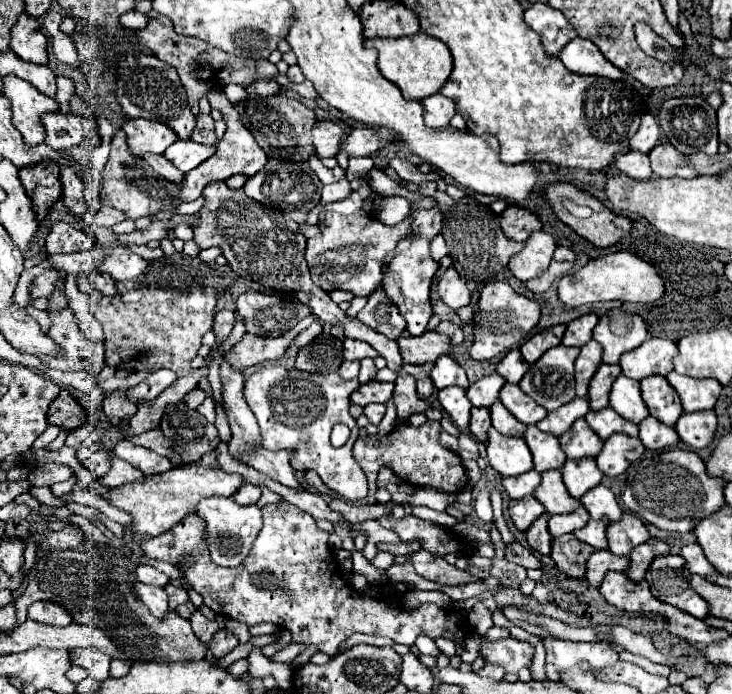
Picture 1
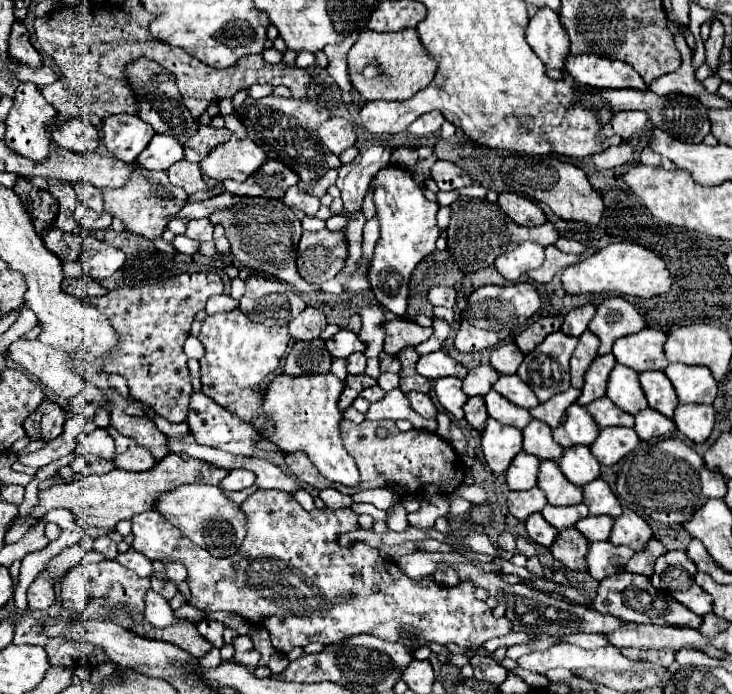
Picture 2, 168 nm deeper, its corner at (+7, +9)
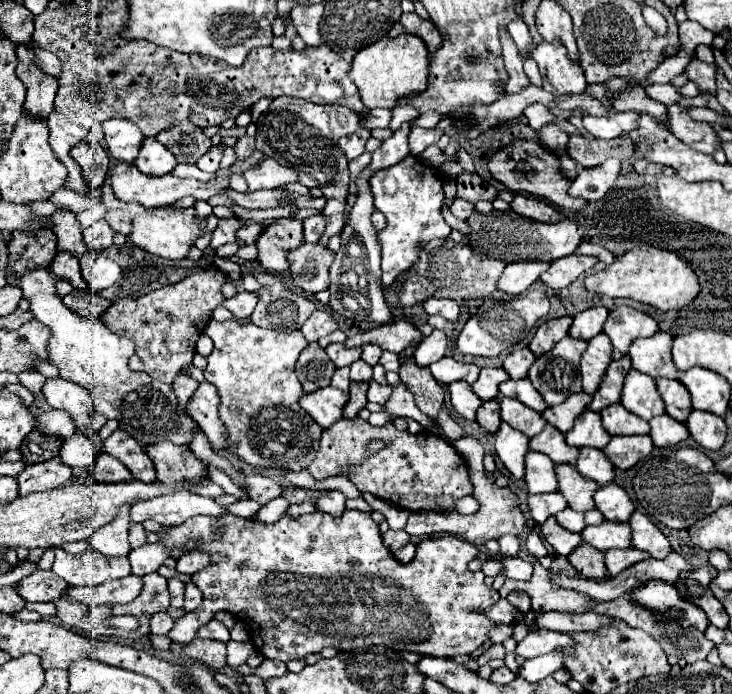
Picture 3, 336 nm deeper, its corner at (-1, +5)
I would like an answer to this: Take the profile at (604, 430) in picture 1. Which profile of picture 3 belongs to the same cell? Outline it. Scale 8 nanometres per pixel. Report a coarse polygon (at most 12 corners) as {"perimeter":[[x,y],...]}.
{"perimeter":[[622,404],[604,408],[608,434],[648,434],[646,420]]}

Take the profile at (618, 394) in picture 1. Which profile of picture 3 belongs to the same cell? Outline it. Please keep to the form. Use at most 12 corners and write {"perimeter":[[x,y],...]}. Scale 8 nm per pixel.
{"perimeter":[[628,372],[620,404],[642,420],[664,412],[656,380]]}

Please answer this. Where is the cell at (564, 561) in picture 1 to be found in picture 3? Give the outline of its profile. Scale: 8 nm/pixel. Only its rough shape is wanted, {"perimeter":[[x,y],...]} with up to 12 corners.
{"perimeter":[[586,540],[568,556],[592,580],[606,578],[604,552]]}

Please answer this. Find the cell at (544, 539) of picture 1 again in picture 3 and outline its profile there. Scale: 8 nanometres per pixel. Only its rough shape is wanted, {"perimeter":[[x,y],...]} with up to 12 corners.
{"perimeter":[[554,516],[542,524],[544,540],[562,556],[578,544],[580,534],[564,530]]}

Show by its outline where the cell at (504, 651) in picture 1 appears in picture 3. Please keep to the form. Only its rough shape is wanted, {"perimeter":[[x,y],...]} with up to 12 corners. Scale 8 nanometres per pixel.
{"perimeter":[[234,514],[162,528],[204,596],[282,662],[382,644],[454,658],[500,596],[480,550],[400,564],[368,514]]}

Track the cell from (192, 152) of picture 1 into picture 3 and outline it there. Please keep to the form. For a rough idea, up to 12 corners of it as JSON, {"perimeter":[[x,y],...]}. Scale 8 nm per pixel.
{"perimeter":[[146,138],[134,164],[164,176],[178,160],[156,138]]}

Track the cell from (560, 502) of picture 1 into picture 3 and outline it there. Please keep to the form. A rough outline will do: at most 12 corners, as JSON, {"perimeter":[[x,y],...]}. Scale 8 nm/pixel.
{"perimeter":[[556,464],[558,492],[572,510],[594,508],[594,480],[570,464]]}

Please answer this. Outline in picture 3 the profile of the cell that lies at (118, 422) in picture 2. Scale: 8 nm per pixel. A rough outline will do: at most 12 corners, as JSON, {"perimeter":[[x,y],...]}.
{"perimeter":[[170,440],[144,446],[158,480],[200,480],[204,464]]}

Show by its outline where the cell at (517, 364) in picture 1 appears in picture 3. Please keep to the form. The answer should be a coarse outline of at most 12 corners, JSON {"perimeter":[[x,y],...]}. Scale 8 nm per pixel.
{"perimeter":[[520,348],[504,358],[504,370],[518,380],[536,360],[530,348]]}

